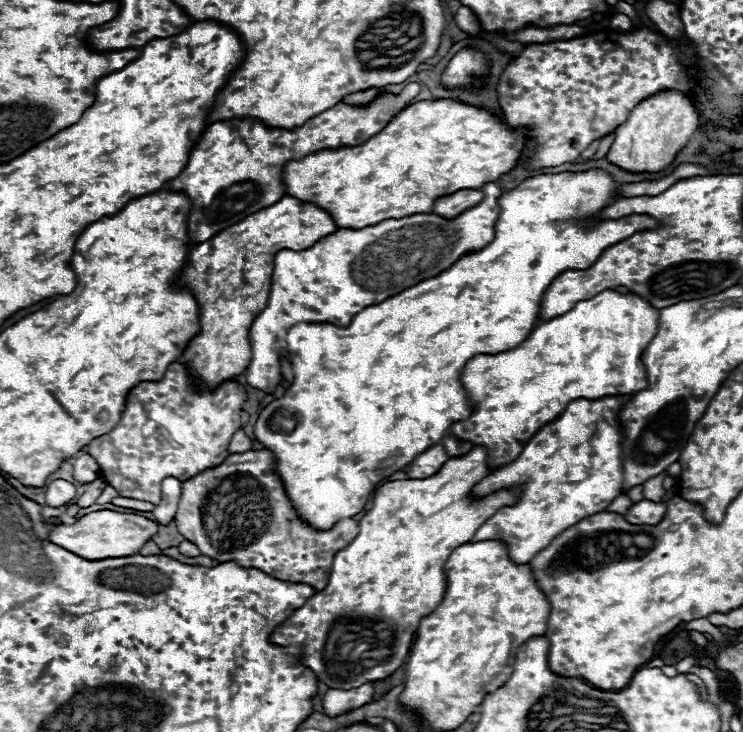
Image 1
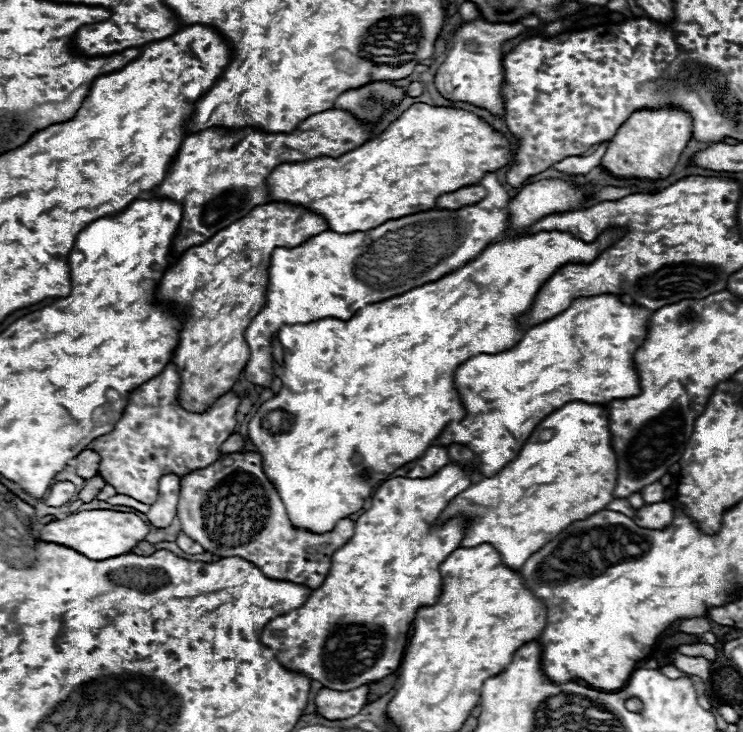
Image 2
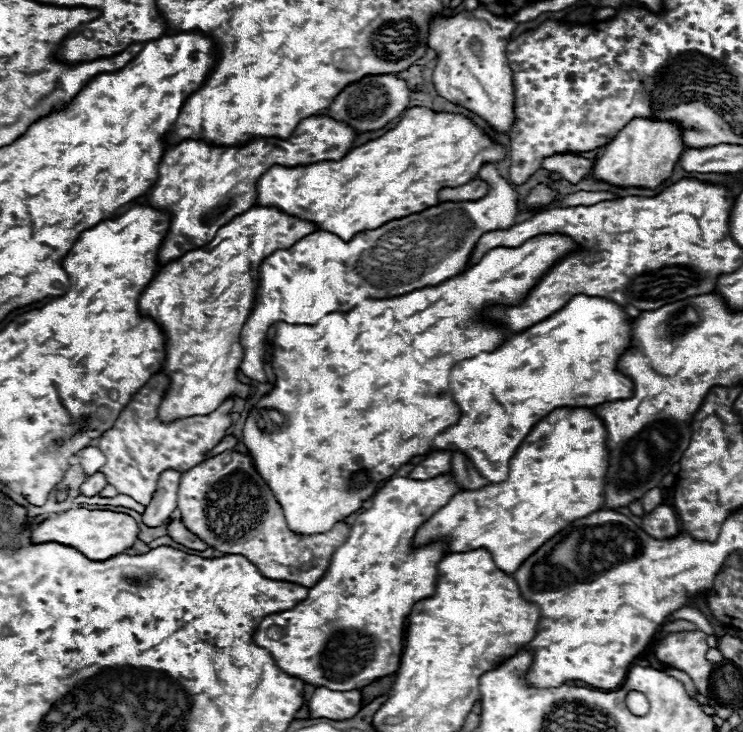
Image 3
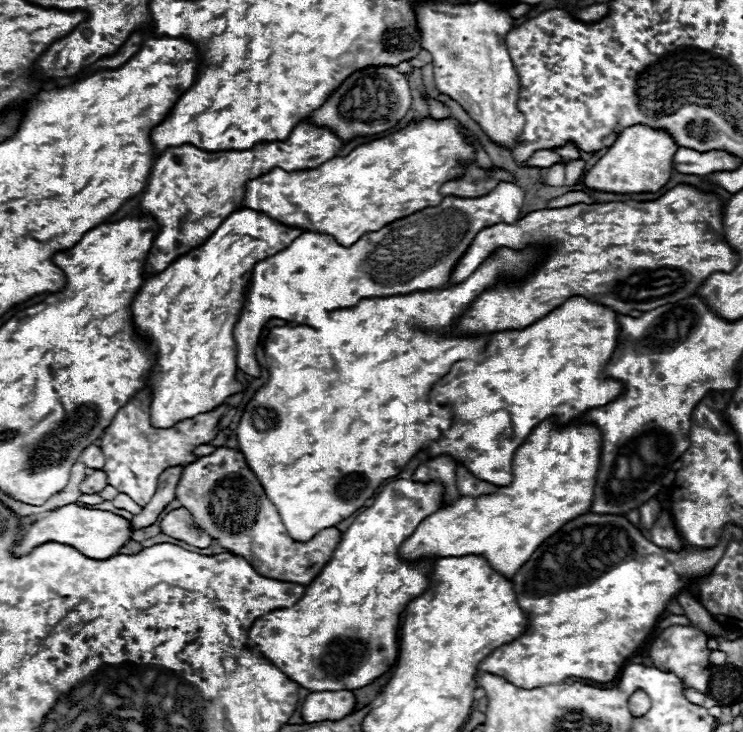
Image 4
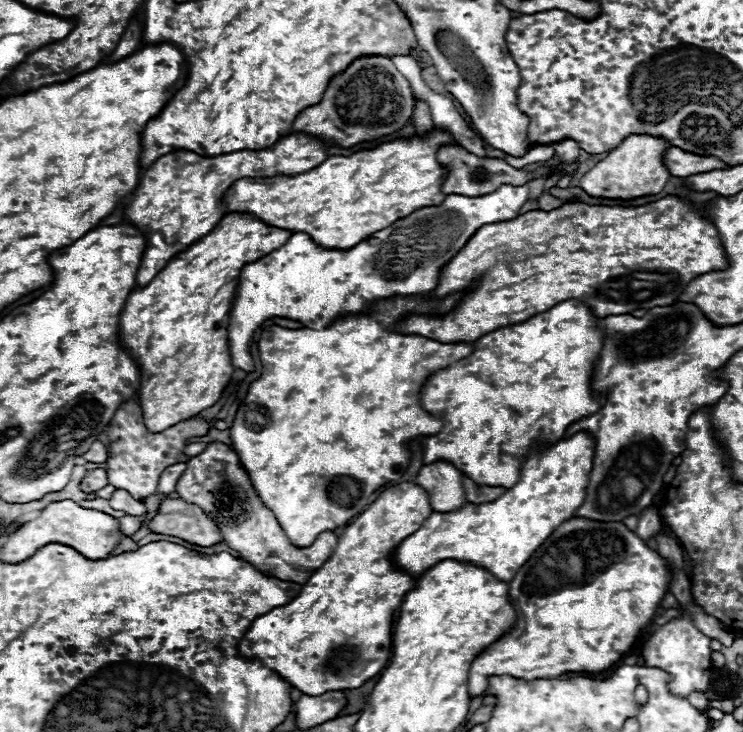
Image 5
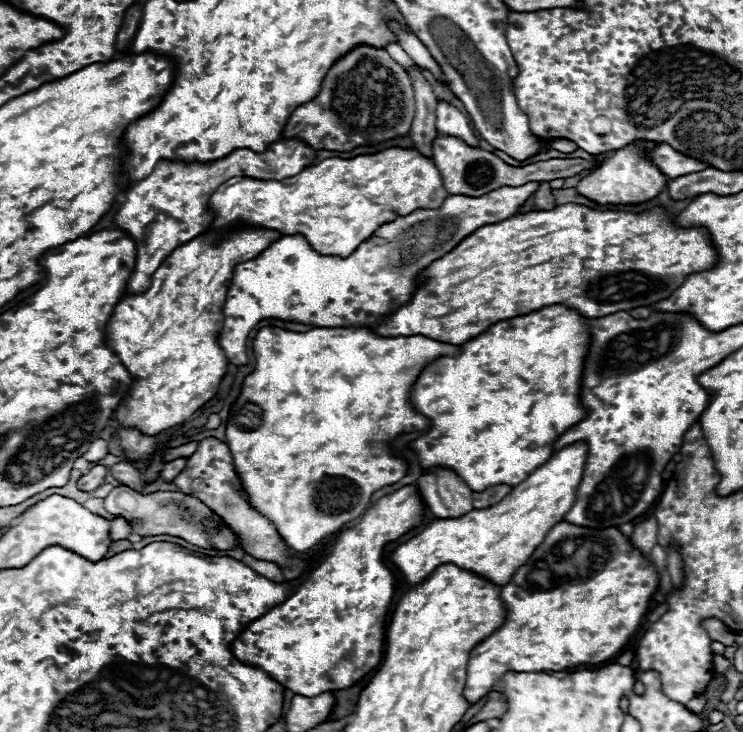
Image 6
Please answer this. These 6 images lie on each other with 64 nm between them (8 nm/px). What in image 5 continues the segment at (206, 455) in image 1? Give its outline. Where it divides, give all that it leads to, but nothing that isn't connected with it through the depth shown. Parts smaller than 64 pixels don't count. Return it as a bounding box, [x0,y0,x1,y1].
[106,400,210,500]

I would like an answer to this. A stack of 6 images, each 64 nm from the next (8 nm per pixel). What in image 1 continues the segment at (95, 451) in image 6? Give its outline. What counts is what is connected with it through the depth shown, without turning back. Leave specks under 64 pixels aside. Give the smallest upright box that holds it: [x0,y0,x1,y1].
[74,454,100,484]

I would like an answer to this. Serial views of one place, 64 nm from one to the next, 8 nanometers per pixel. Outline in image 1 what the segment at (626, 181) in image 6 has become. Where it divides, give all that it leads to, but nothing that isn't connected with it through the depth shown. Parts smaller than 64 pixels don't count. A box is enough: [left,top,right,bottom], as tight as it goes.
[606,92,698,172]

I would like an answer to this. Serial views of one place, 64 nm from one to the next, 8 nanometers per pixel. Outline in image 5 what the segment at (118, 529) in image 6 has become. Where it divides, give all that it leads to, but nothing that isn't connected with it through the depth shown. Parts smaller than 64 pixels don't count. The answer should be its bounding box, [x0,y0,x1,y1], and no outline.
[118,516,142,536]

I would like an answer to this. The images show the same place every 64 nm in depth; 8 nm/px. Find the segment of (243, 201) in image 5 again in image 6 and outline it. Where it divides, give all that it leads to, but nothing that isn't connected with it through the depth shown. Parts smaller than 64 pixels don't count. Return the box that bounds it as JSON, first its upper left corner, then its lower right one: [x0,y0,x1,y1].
[204,148,442,258]

